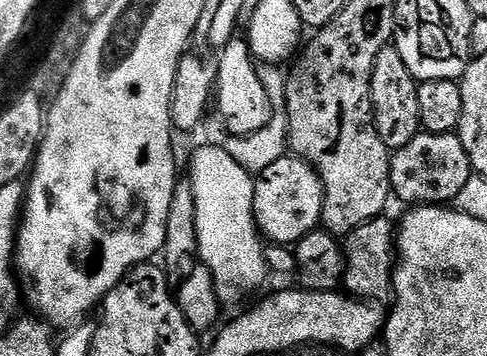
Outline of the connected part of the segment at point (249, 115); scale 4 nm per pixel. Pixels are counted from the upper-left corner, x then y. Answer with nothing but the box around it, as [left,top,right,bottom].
[215,33,273,136]

